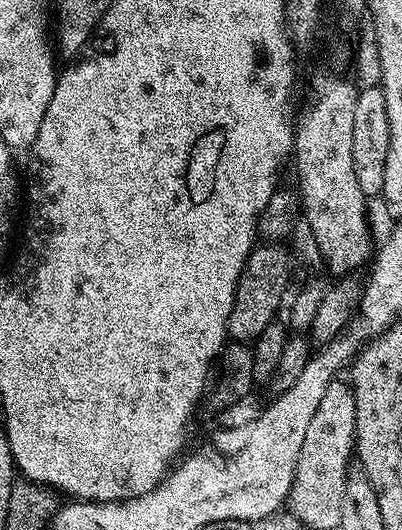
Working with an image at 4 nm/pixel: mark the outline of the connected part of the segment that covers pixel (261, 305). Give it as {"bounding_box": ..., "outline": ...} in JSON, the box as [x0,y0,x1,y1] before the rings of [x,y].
{"bounding_box":[227,242,291,342],"outline":[[[261,242],[254,247],[253,251],[249,253],[249,257],[247,258],[247,262],[243,266],[243,270],[241,271],[241,277],[239,278],[239,282],[237,283],[237,289],[235,290],[235,302],[231,306],[231,314],[229,315],[229,331],[227,333],[228,339],[230,341],[242,341],[242,342],[252,342],[259,338],[259,334],[263,334],[263,330],[267,330],[267,326],[271,323],[272,320],[278,319],[279,313],[277,312],[280,310],[282,311],[283,302],[281,306],[281,295],[285,292],[285,275],[289,272],[289,260],[291,261],[291,256],[288,251],[285,252],[280,243],[277,242]]]}

